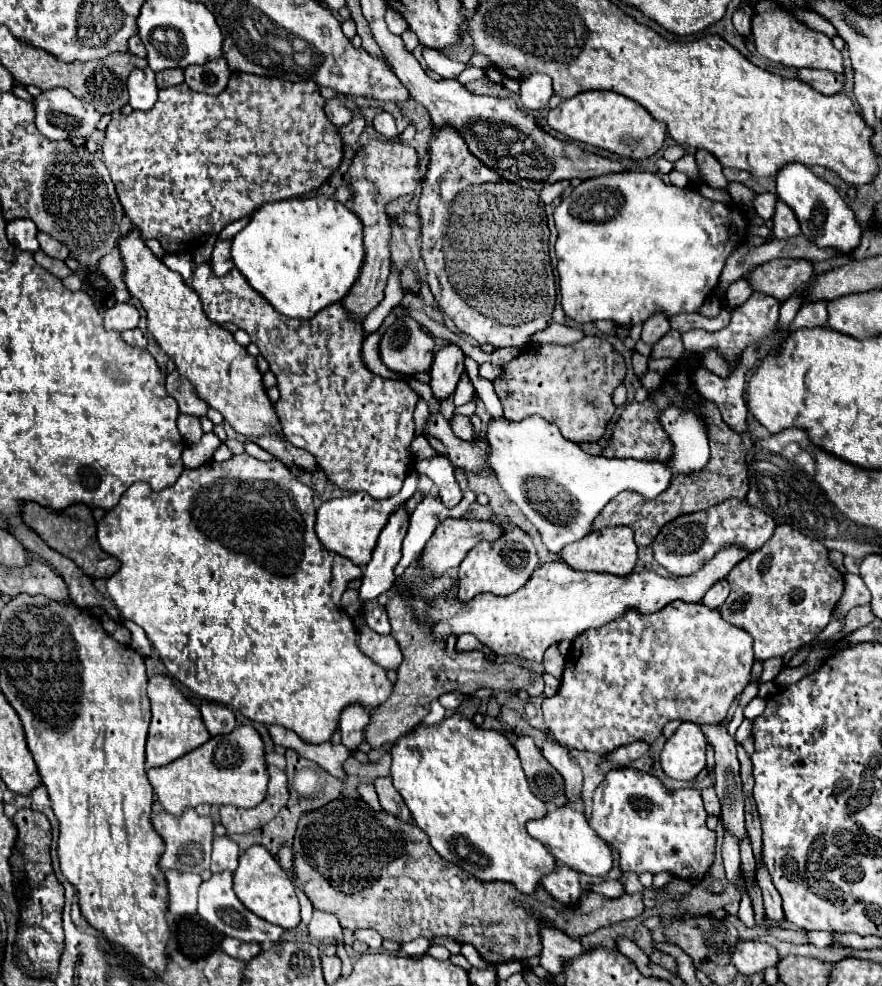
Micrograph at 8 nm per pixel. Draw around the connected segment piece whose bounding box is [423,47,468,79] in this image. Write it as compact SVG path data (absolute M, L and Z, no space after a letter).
M429 47L424 49L423 56L428 67L444 79L456 78L460 72L464 72L468 68L468 64L452 61L436 49Z

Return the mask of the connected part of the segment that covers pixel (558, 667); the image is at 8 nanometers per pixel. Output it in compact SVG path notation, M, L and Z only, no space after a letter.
M550 646L544 654L544 672L552 674L556 680L560 680L562 670L564 670L564 658L558 654L556 646Z

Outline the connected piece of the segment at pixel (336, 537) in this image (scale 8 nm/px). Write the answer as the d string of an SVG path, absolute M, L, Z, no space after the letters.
M412 471L406 477L402 490L396 496L386 498L386 500L374 500L372 496L360 492L360 494L348 494L348 496L340 496L340 498L332 498L332 500L324 502L316 512L316 534L318 534L320 542L330 552L350 558L356 566L366 566L370 560L370 554L376 546L376 538L382 532L382 528L386 526L390 514L394 512L396 506L415 493L418 480L419 473Z

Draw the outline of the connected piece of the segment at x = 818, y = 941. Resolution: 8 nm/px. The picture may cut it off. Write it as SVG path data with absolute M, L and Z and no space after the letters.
M808 932L808 942L816 948L824 948L824 946L832 946L832 936L830 932Z

